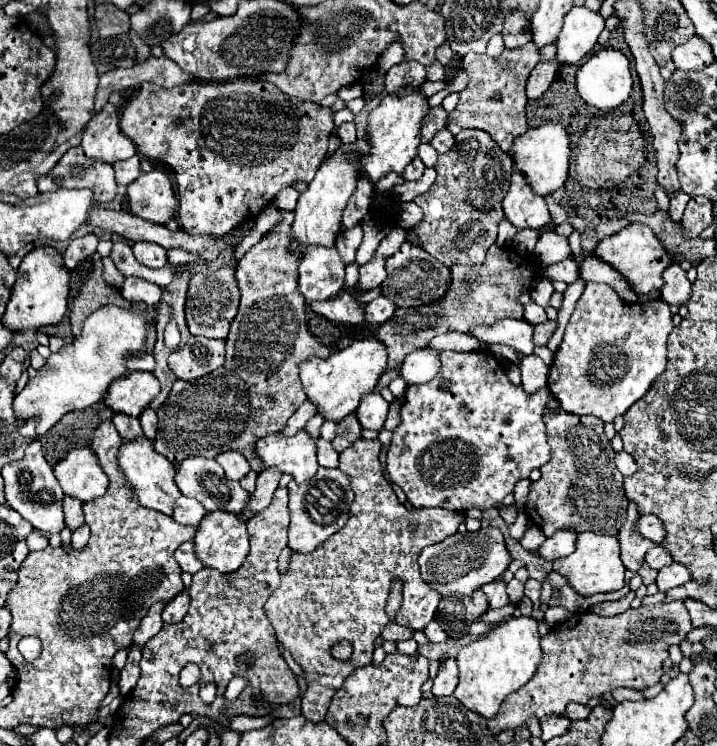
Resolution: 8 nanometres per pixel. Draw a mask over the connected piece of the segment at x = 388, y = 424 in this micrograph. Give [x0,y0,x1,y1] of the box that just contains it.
[385,399,401,431]

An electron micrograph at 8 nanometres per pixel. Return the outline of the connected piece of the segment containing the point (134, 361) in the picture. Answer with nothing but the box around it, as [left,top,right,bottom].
[127,353,155,371]

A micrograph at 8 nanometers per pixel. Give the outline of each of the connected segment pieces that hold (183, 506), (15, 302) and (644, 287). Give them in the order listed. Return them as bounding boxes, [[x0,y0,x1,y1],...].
[[173,495,207,527],[3,247,69,331],[593,223,673,295]]

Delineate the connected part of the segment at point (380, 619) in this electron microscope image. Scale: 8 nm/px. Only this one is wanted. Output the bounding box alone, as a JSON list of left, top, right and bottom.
[265,439,463,723]

